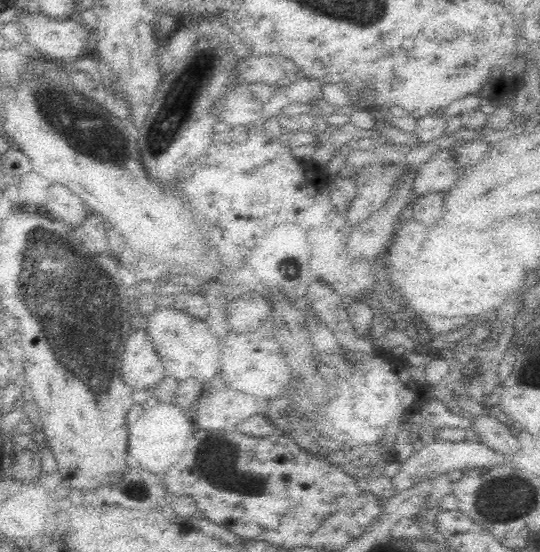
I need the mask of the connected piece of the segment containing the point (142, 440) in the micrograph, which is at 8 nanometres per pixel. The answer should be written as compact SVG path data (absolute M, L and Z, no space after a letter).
M142 403L133 415L140 414L140 418L132 418L129 425L128 457L131 462L137 467L146 466L156 476L161 476L167 468L176 464L186 452L187 442L194 434L194 422L190 422L182 412L188 411L180 406L175 409L173 406Z

